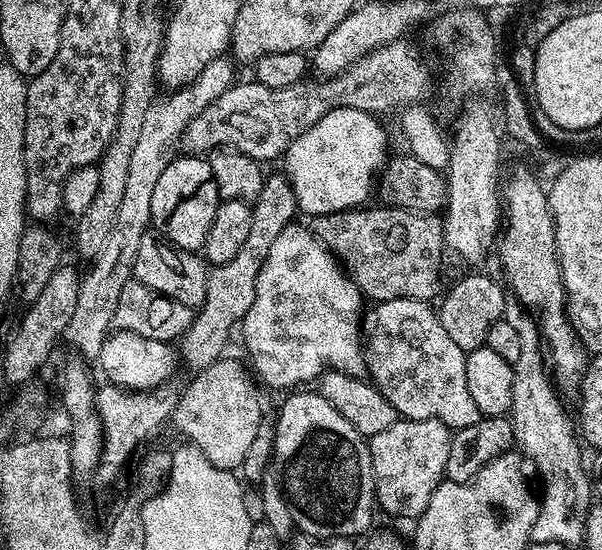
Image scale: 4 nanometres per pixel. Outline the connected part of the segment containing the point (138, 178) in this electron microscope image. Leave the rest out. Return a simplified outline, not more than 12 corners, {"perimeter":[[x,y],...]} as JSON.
{"perimeter":[[223,57],[144,117],[120,210],[65,338],[96,357],[180,133],[234,86]]}

